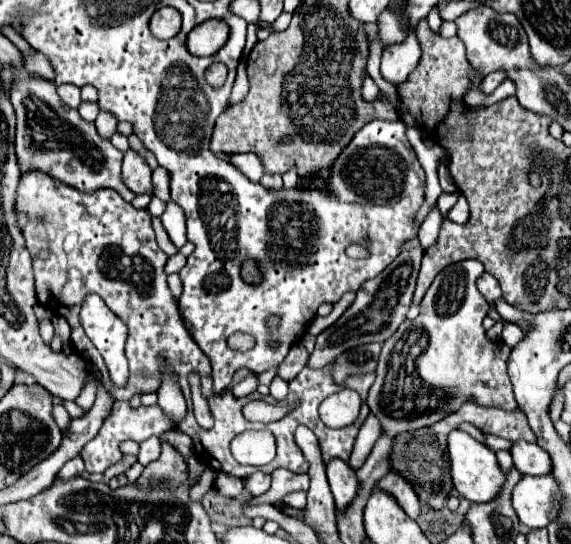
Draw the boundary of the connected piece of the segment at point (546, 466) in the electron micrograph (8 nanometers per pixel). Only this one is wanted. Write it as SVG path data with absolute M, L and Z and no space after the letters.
M515 441L509 449L513 465L521 475L547 475L551 469L549 455L535 443Z

